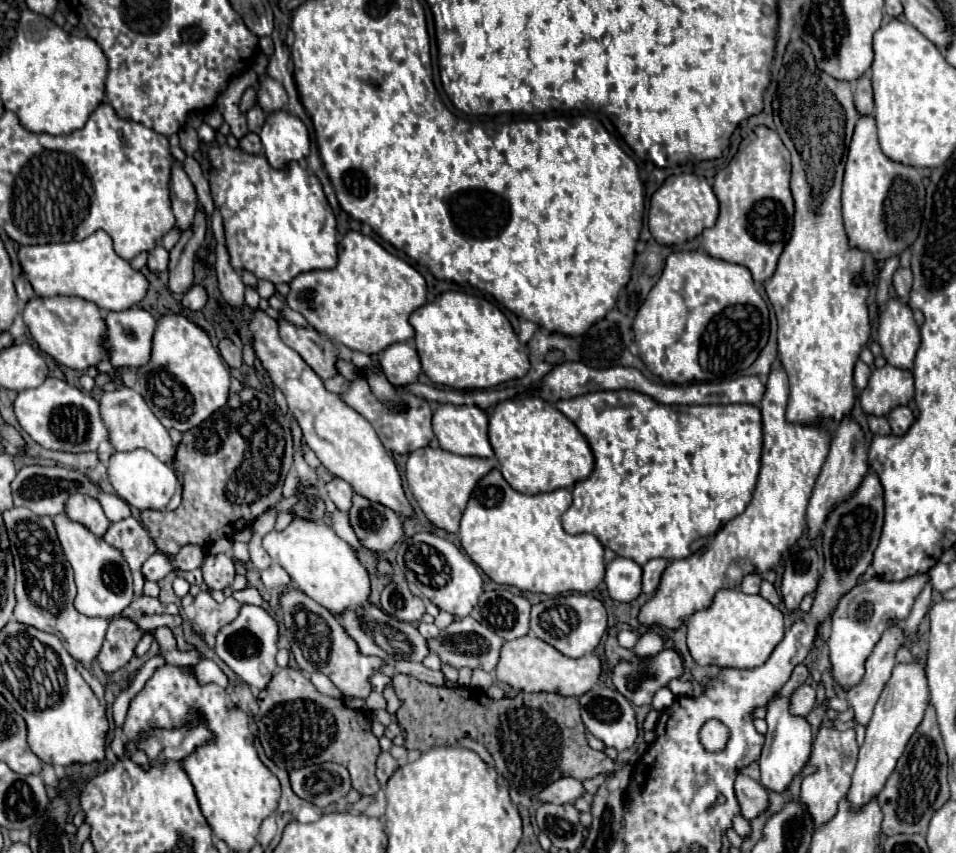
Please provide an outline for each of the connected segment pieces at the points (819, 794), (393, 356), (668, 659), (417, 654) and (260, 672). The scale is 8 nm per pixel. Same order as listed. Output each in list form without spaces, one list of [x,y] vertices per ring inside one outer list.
[[[821,726],[811,754],[811,762],[817,766],[817,772],[813,776],[805,776],[801,784],[801,804],[809,808],[809,816],[813,816],[815,828],[827,824],[837,814],[837,804],[841,802],[851,784],[851,774],[857,762],[857,750],[859,746],[855,742],[855,730],[837,730],[833,726]]]
[[[405,342],[391,344],[389,348],[385,348],[379,364],[383,366],[383,374],[387,376],[387,380],[395,386],[417,382],[419,372],[421,372],[421,362],[419,362],[417,350]]]
[[[661,650],[655,658],[649,658],[643,662],[619,662],[613,670],[613,684],[615,688],[633,704],[651,704],[653,694],[667,686],[671,678],[679,678],[683,674],[683,660],[675,650]]]
[[[365,604],[357,610],[347,610],[341,614],[341,624],[347,630],[347,634],[357,642],[359,650],[367,656],[379,656],[387,662],[399,662],[399,660],[423,662],[423,658],[429,654],[427,640],[421,636],[421,632],[413,624],[395,620],[393,616],[379,610],[377,606]]]
[[[243,604],[239,616],[231,624],[221,628],[221,632],[217,634],[215,652],[245,684],[249,684],[255,690],[263,690],[269,684],[273,670],[277,668],[275,662],[277,636],[279,636],[277,622],[269,612],[265,612],[259,606]]]

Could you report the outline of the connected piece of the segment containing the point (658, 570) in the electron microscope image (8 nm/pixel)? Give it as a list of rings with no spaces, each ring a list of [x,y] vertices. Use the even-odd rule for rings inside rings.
[[[655,558],[655,560],[649,560],[645,566],[643,566],[643,594],[651,596],[655,592],[655,588],[659,586],[659,580],[661,580],[661,574],[667,566],[667,560],[663,558]]]

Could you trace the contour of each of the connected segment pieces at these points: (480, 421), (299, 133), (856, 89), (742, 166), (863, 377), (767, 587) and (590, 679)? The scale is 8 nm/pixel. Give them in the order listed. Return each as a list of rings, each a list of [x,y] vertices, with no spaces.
[[[441,404],[433,412],[433,432],[439,446],[447,452],[493,458],[487,438],[487,414],[477,406]]]
[[[285,110],[269,114],[259,136],[273,168],[285,168],[285,164],[293,160],[301,162],[309,156],[309,132],[305,124]]]
[[[863,74],[857,82],[853,82],[853,98],[855,108],[861,116],[873,114],[873,94],[871,94],[871,78]]]
[[[757,126],[743,142],[739,144],[737,154],[733,160],[715,174],[713,182],[713,192],[719,198],[721,204],[721,214],[717,218],[717,224],[711,230],[703,230],[703,248],[709,256],[725,260],[725,262],[735,262],[751,270],[753,280],[763,284],[773,276],[777,260],[789,242],[789,236],[793,232],[793,196],[789,188],[789,178],[791,178],[791,160],[789,160],[789,150],[781,144],[781,138],[777,136],[775,130],[767,126]]]
[[[859,360],[855,364],[855,386],[863,390],[867,386],[867,382],[869,382],[869,376],[871,376],[871,368],[865,362]]]
[[[767,580],[761,584],[761,596],[763,596],[765,600],[769,600],[773,606],[779,606],[779,602],[781,602],[781,598],[779,598],[779,594],[775,592],[773,584],[767,582]]]
[[[533,634],[505,642],[497,664],[499,682],[509,684],[511,688],[523,692],[559,692],[561,696],[579,698],[599,682],[599,676],[601,676],[601,660],[595,654],[587,654],[573,660],[563,656],[553,646],[545,644]]]

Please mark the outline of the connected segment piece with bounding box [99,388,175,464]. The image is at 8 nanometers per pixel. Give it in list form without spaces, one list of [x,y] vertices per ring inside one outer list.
[[[133,388],[103,392],[99,398],[99,406],[101,406],[101,418],[109,430],[109,442],[115,450],[127,452],[127,450],[145,448],[145,450],[151,450],[161,462],[165,462],[165,464],[171,462],[171,458],[175,454],[171,436],[169,436],[167,428],[149,410],[147,402],[143,400],[143,396],[139,392],[135,392]]]

